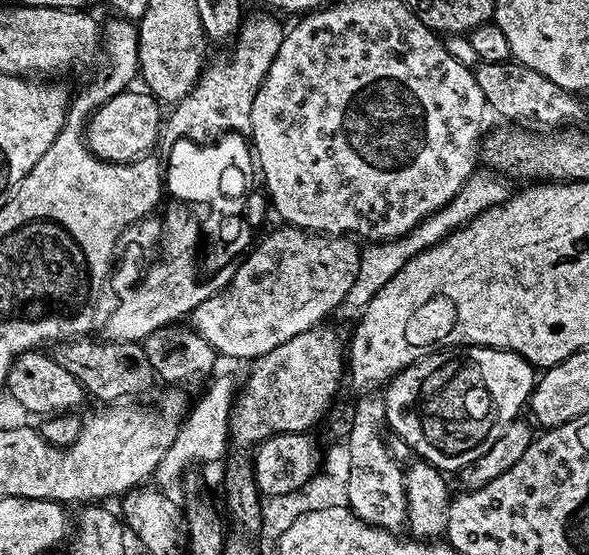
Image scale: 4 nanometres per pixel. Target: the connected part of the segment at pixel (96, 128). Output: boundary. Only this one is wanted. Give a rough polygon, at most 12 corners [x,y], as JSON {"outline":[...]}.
{"outline":[[128,90],[95,109],[94,156],[127,164],[161,140],[160,101]]}

